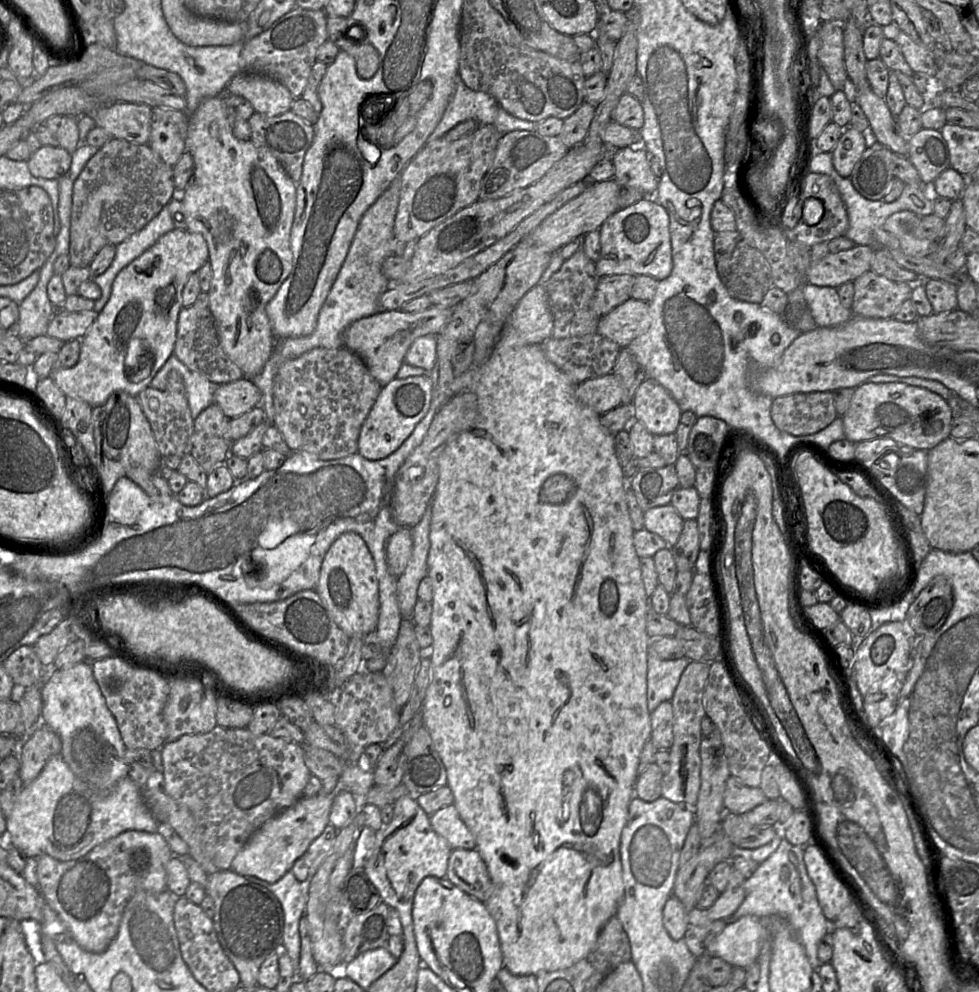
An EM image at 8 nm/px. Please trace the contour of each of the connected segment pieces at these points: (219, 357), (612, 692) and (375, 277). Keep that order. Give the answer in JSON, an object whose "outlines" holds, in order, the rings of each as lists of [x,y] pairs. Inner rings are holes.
{"outlines":[[[[201,291],[191,306],[181,309],[173,354],[189,369],[218,385],[244,377],[242,370],[230,360],[221,346],[215,320],[210,310],[208,292]]],[[[497,340],[488,360],[475,370],[469,370],[457,379],[454,391],[457,394],[472,392],[477,396],[478,416],[473,426],[452,437],[445,445],[438,459],[438,482],[430,501],[430,549],[427,558],[428,576],[433,586],[432,613],[430,628],[433,644],[429,650],[431,659],[431,680],[421,708],[423,723],[433,741],[447,775],[447,786],[454,795],[453,805],[461,819],[474,836],[476,849],[483,858],[492,884],[491,895],[484,903],[495,921],[503,955],[503,966],[516,976],[538,975],[569,968],[585,958],[594,948],[599,933],[606,922],[615,916],[624,897],[622,864],[620,858],[621,833],[628,820],[628,808],[635,794],[635,783],[638,778],[638,764],[645,743],[651,735],[650,711],[647,707],[647,654],[650,637],[646,631],[646,615],[649,609],[649,597],[646,594],[637,555],[633,542],[634,530],[626,502],[627,479],[616,455],[614,435],[600,422],[600,416],[589,407],[581,404],[575,396],[575,384],[545,356],[540,344],[524,346],[507,346]]],[[[399,173],[392,180],[390,185],[362,216],[347,256],[319,311],[315,330],[304,337],[278,339],[274,343],[271,356],[261,373],[250,379],[261,391],[262,398],[258,406],[263,408],[266,420],[271,425],[273,425],[275,416],[273,384],[279,367],[284,362],[296,359],[314,348],[336,349],[343,346],[342,334],[349,325],[380,310],[379,297],[391,284],[383,275],[381,265],[390,254],[390,250],[394,250],[394,246],[392,246],[392,223],[401,189],[401,176],[402,173]]]]}

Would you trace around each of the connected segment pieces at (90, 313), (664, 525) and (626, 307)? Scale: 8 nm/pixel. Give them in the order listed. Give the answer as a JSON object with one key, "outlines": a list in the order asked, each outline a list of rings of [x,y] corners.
{"outlines":[[[[57,309],[46,329],[46,335],[63,342],[82,339],[87,333],[98,313],[94,310],[66,312]]],[[[671,505],[650,508],[644,512],[644,528],[659,535],[672,548],[678,541],[684,520]]],[[[629,298],[599,320],[597,333],[627,347],[649,324],[649,302]]]]}

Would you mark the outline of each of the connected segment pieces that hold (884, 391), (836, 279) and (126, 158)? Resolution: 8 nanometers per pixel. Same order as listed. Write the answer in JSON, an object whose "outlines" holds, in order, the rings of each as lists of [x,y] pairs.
{"outlines":[[[[863,383],[854,389],[849,408],[841,418],[845,439],[852,443],[892,439],[915,450],[929,451],[950,437],[953,414],[945,399],[924,388],[903,383]]],[[[855,245],[838,253],[828,253],[820,261],[811,261],[807,283],[816,286],[838,288],[871,270],[874,247]]],[[[112,138],[89,159],[73,183],[70,266],[88,267],[104,246],[118,245],[141,230],[173,199],[174,191],[173,167],[166,164],[148,144],[141,145]]]]}

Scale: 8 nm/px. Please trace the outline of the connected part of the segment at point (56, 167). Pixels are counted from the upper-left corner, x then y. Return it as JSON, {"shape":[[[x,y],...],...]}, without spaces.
{"shape":[[[41,146],[31,154],[27,163],[33,176],[59,179],[68,174],[72,163],[72,154],[60,146]]]}

